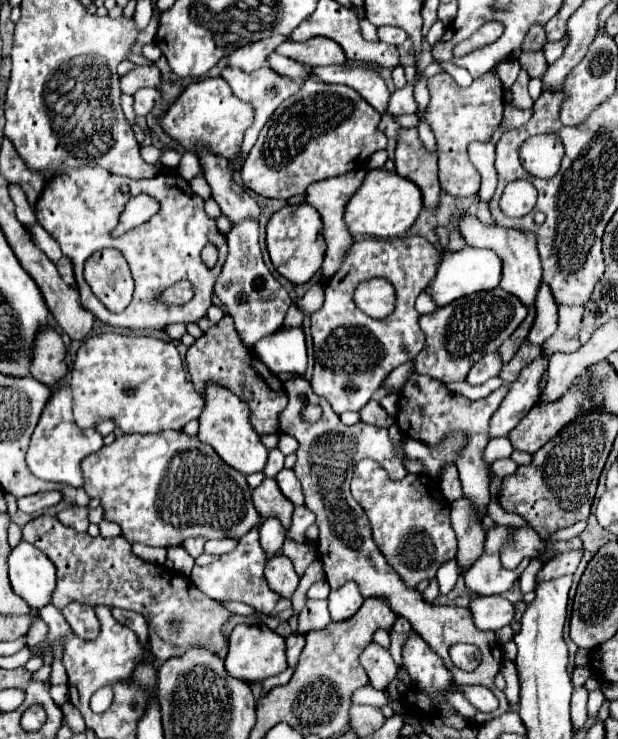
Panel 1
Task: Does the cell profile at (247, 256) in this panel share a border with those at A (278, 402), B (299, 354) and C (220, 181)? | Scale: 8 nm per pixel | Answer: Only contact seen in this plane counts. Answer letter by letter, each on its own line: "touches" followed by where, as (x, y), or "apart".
A: touches (237, 332)
B: touches (267, 334)
C: touches (244, 220)

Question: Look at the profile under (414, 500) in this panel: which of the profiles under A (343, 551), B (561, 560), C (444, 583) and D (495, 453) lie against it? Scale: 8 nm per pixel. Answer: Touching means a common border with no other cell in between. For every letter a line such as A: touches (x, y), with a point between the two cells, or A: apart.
A: touches (369, 521)
B: apart
C: touches (442, 564)
D: apart

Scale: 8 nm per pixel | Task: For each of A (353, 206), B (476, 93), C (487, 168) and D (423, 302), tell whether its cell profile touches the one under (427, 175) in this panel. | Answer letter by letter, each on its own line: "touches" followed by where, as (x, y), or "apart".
A: touches (415, 184)
B: touches (437, 172)
C: apart
D: apart

